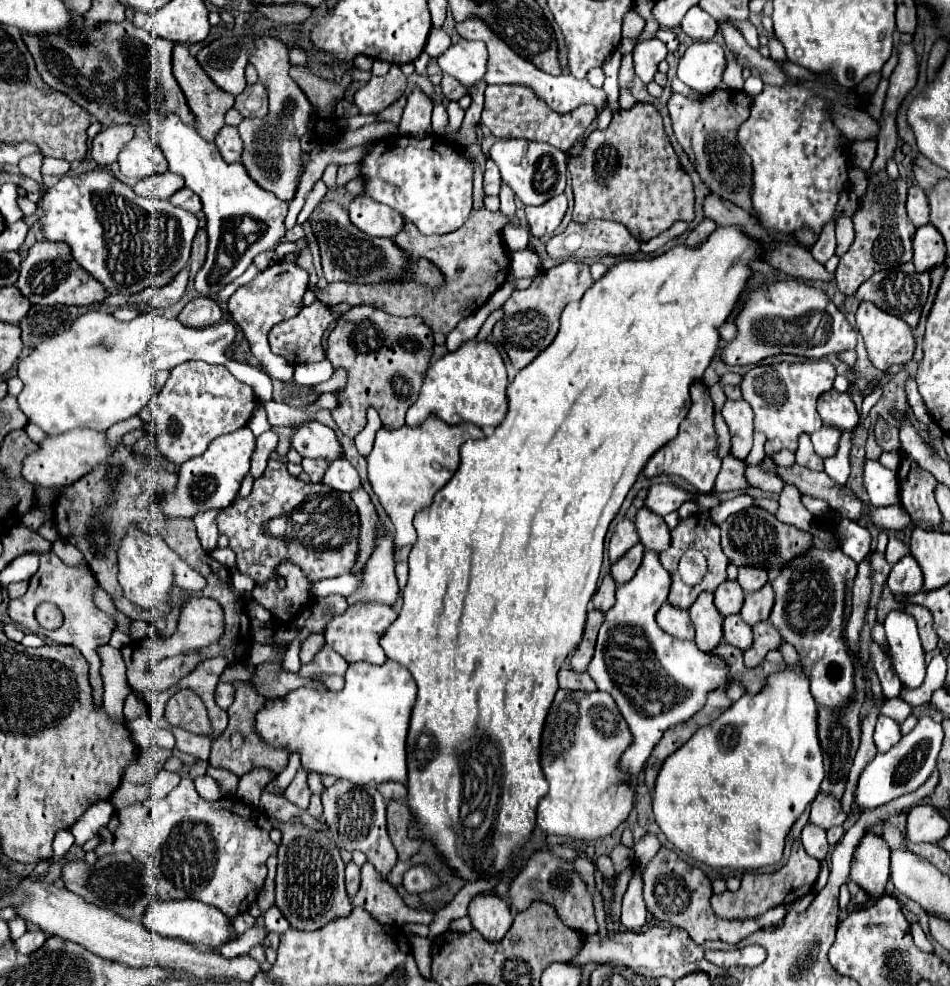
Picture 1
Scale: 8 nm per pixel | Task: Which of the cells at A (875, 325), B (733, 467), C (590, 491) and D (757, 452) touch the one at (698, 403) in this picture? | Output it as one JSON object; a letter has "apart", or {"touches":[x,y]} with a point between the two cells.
{"A":"apart","B":{"touches":[716,476]},"C":{"touches":[679,425]},"D":"apart"}

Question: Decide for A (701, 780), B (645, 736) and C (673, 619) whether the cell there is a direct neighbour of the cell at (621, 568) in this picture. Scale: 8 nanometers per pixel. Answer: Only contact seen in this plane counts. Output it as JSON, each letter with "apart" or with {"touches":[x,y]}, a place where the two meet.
{"A":"apart","B":{"touches":[635,571]},"C":"apart"}

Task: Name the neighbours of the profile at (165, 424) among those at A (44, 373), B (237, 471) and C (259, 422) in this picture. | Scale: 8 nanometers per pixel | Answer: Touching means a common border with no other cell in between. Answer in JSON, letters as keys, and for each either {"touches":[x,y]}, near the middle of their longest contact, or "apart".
{"A":{"touches":[228,370]},"B":{"touches":[209,445]},"C":{"touches":[252,414]}}

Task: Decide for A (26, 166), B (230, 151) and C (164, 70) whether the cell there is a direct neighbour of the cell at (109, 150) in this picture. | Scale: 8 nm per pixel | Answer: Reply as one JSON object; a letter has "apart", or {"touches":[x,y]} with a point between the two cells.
{"A":"apart","B":"apart","C":{"touches":[122,124]}}

